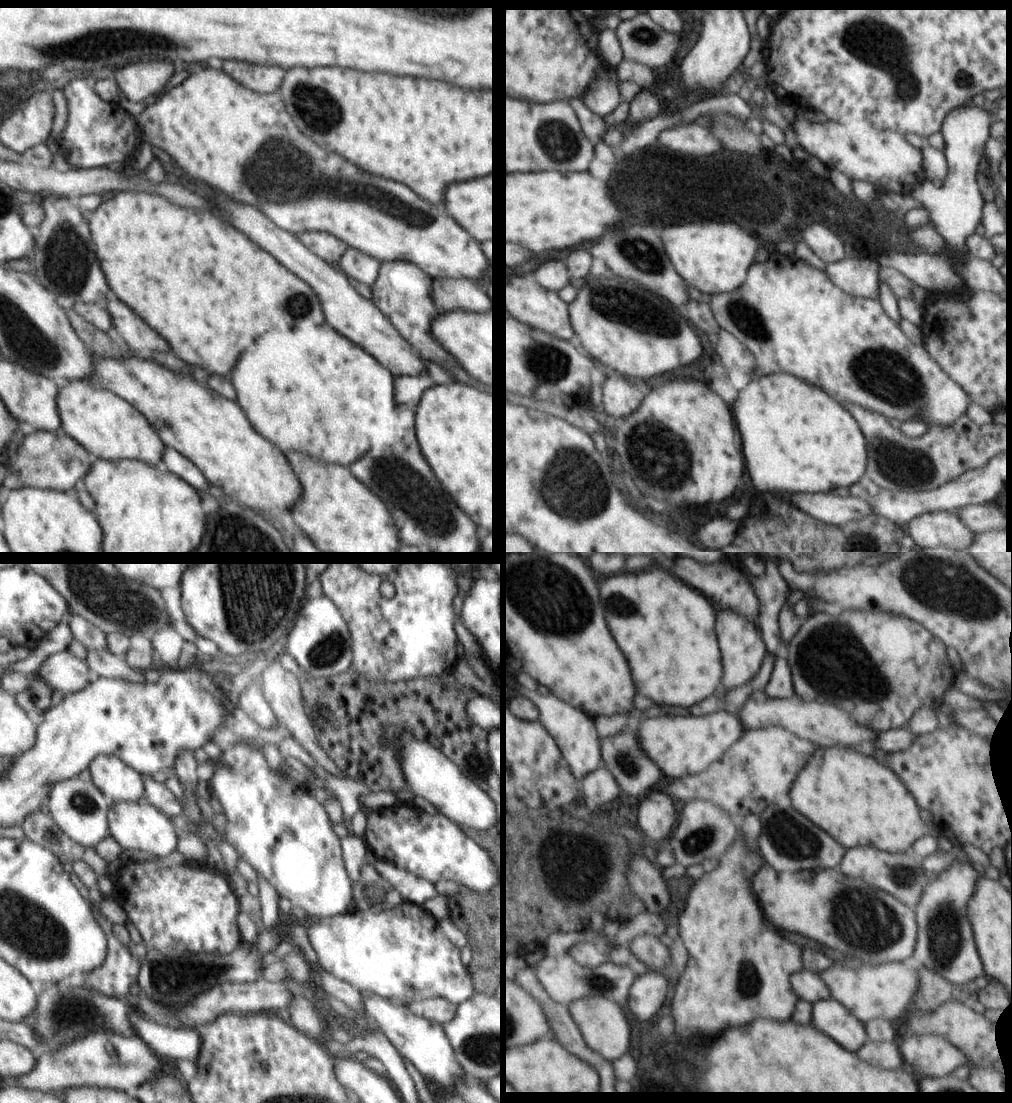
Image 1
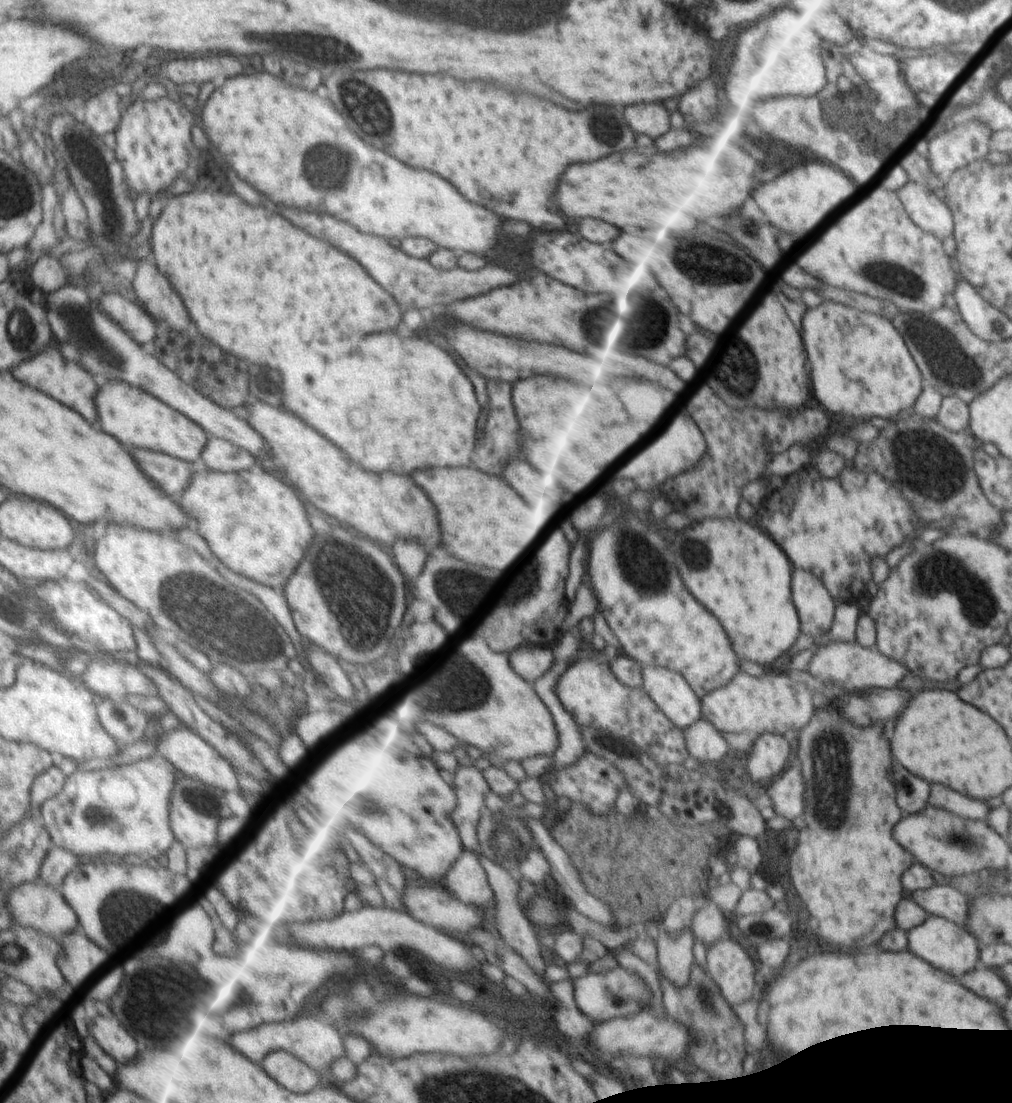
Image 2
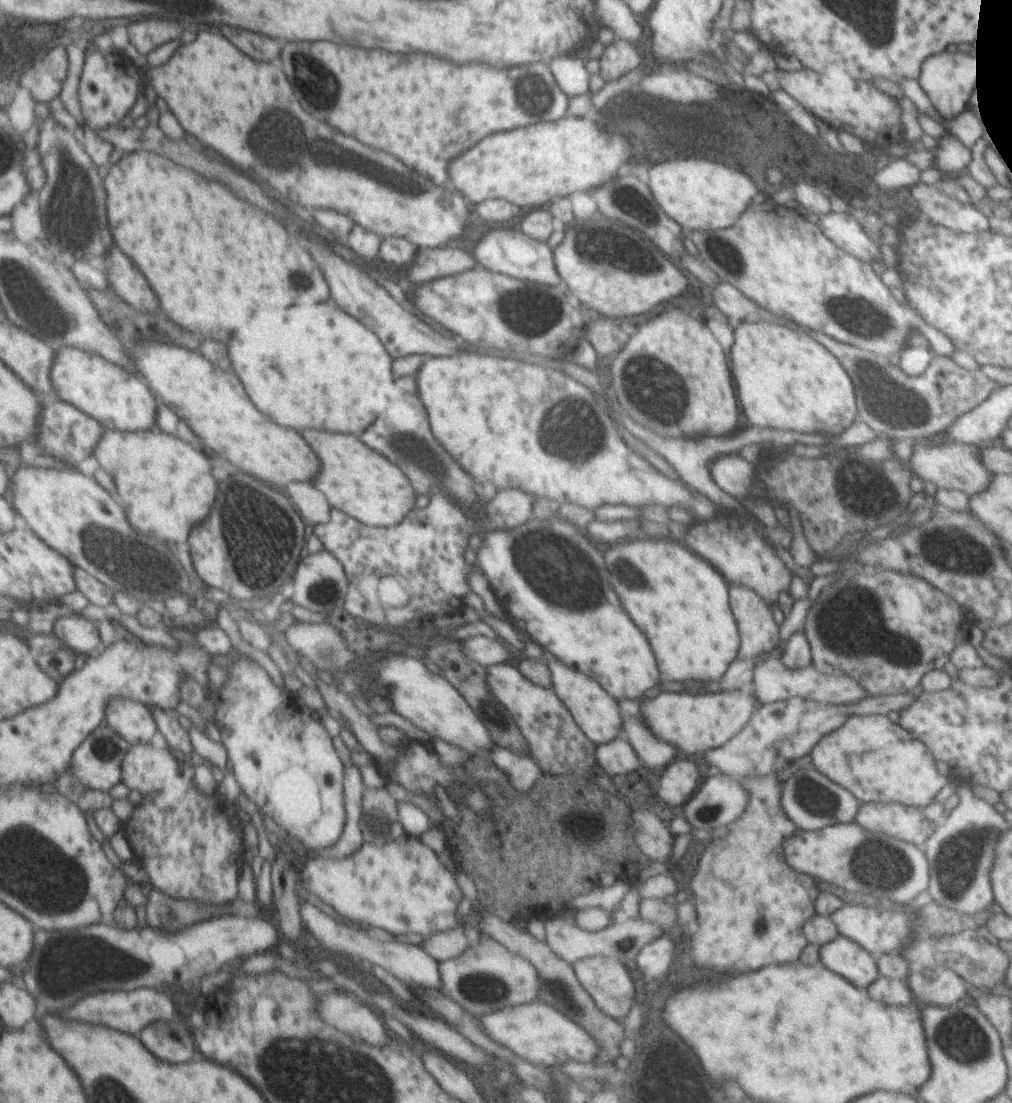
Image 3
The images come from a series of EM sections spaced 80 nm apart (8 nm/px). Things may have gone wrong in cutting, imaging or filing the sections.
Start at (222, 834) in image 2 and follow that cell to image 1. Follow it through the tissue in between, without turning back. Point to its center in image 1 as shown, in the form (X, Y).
(136, 827)

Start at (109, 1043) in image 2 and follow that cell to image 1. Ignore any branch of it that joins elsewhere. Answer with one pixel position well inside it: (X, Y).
(10, 1059)

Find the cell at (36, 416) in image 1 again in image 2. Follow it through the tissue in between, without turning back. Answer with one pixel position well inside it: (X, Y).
(68, 382)

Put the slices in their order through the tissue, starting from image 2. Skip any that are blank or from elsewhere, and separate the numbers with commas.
2, 3, 1

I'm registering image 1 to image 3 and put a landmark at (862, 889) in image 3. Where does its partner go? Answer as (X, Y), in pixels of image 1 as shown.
(845, 947)

